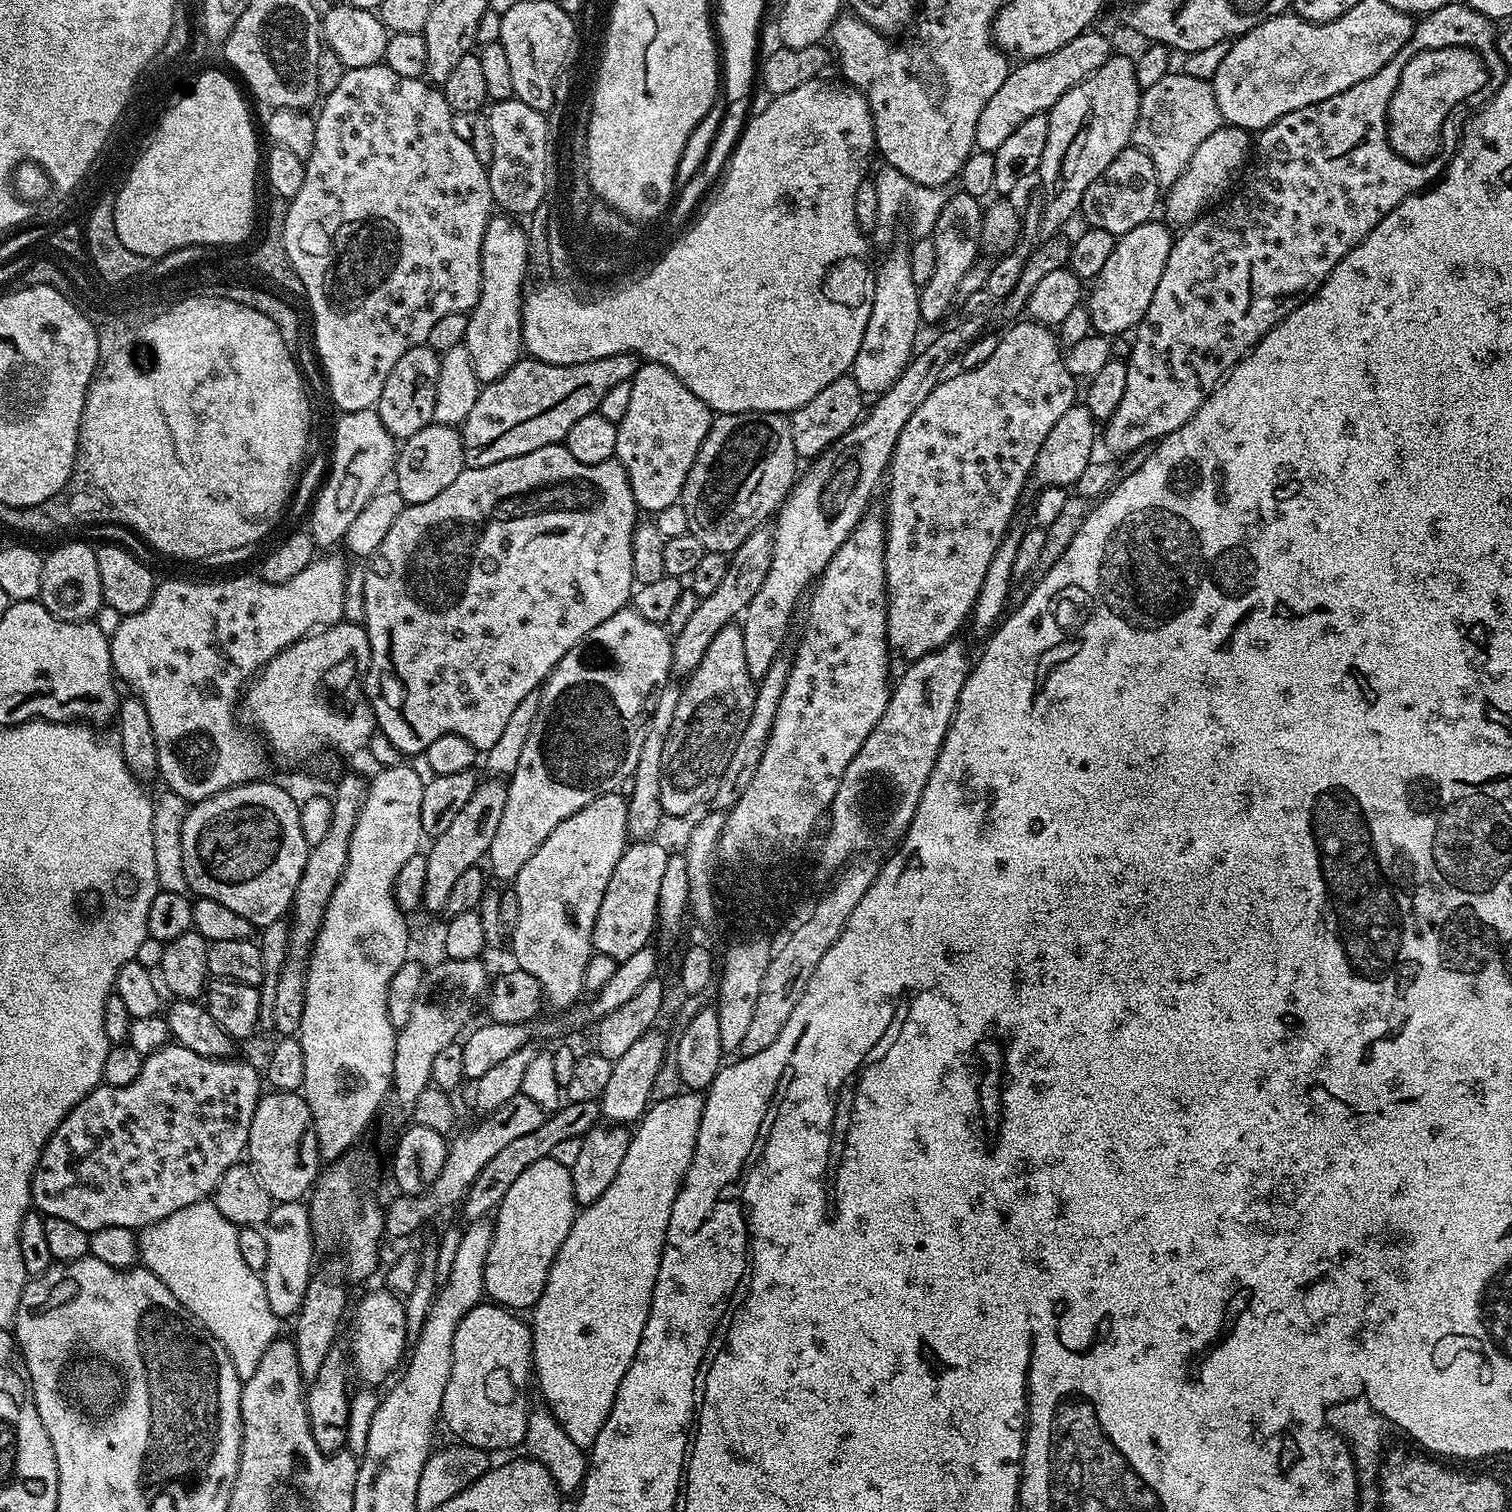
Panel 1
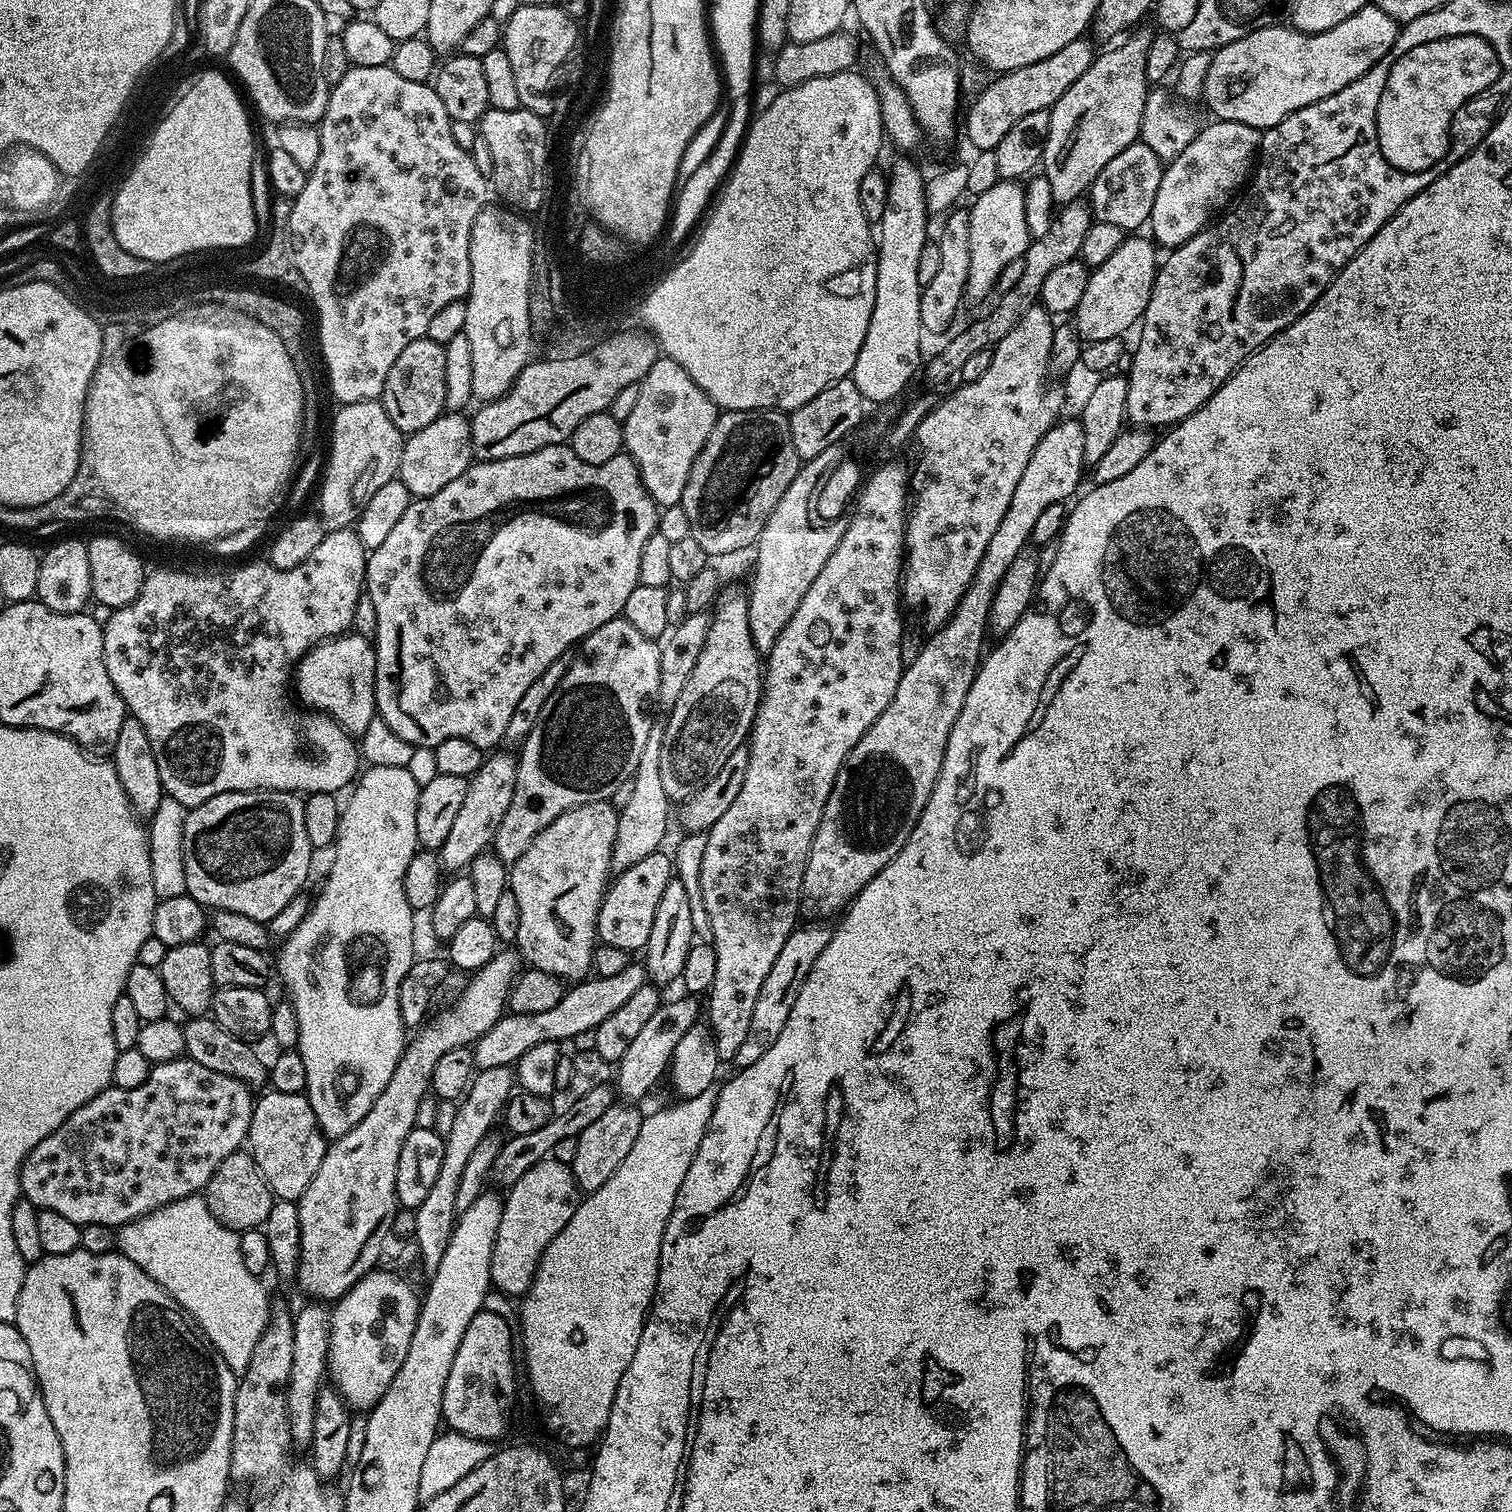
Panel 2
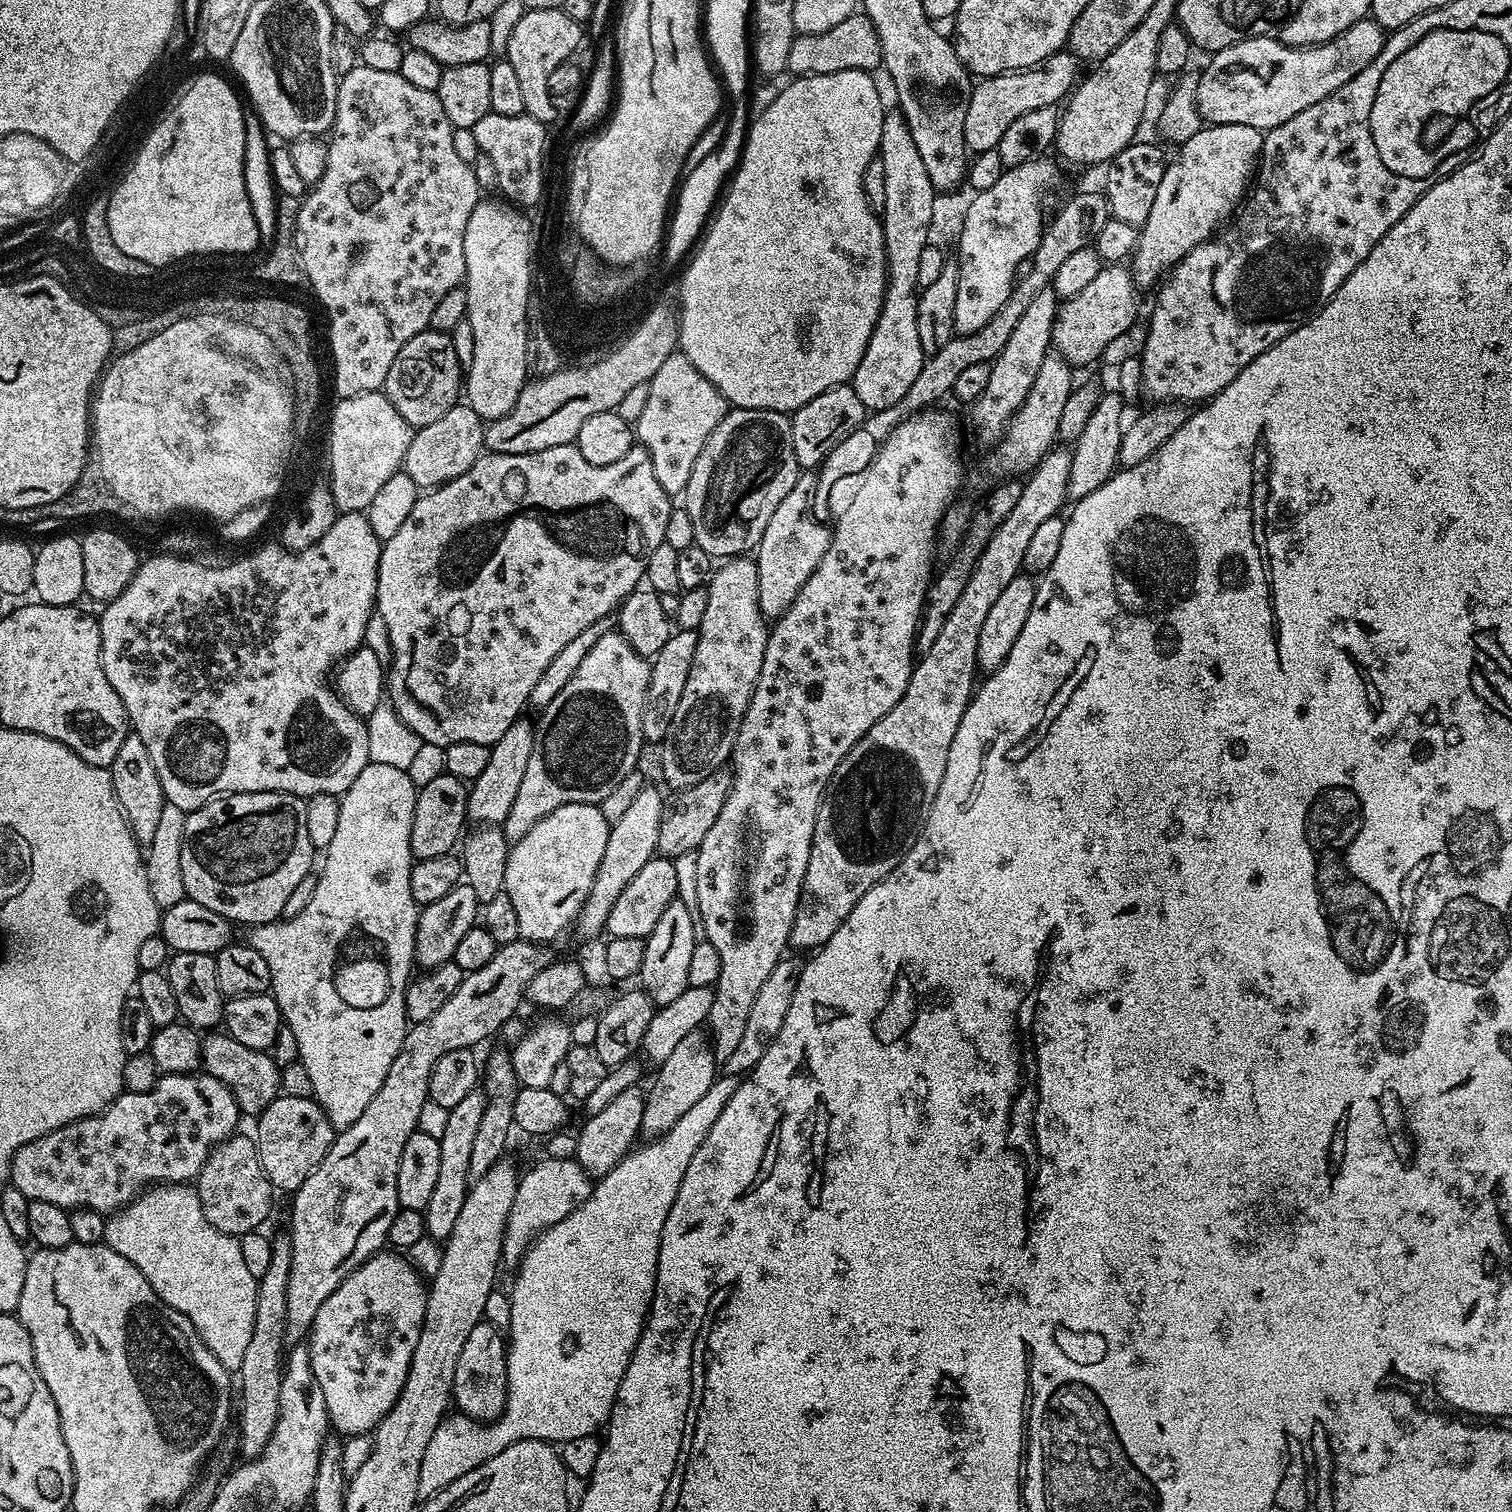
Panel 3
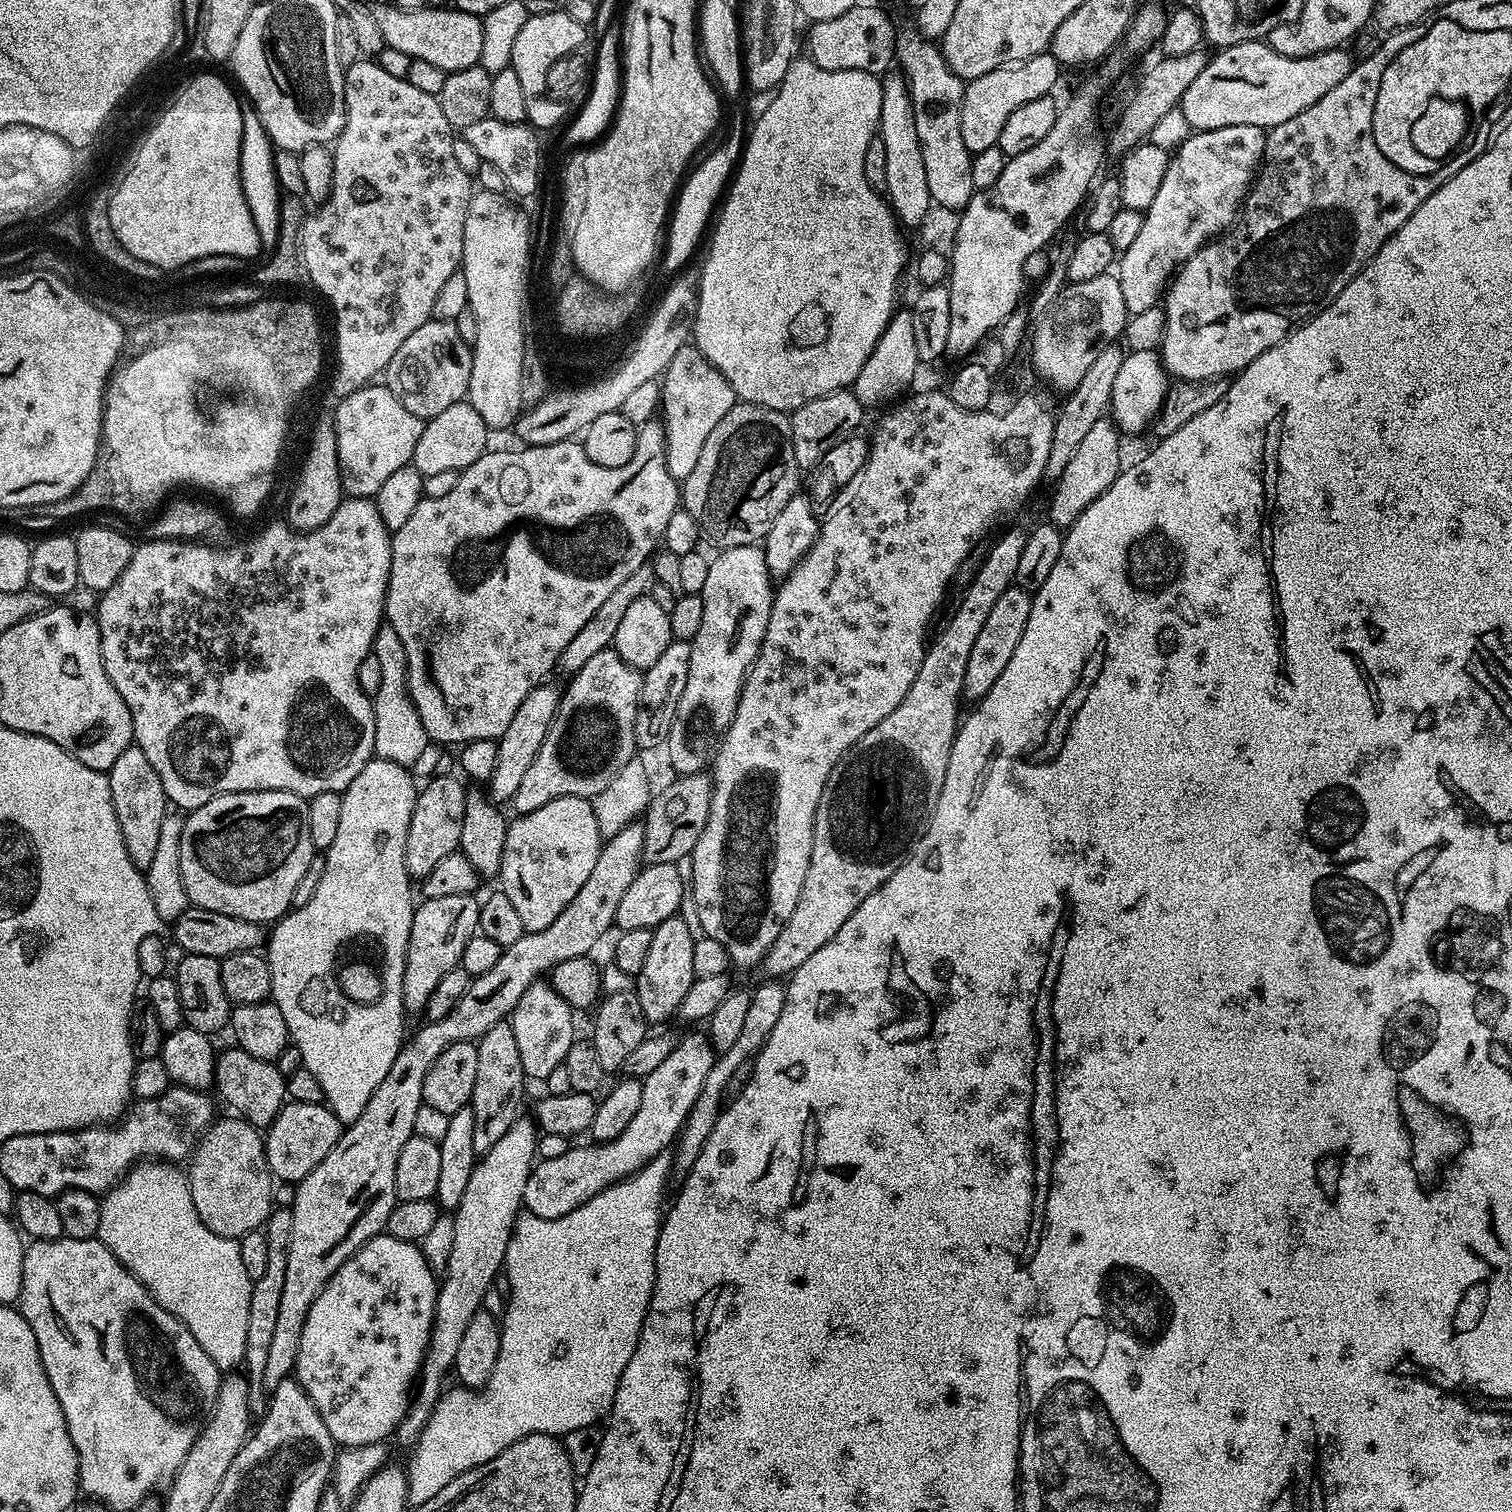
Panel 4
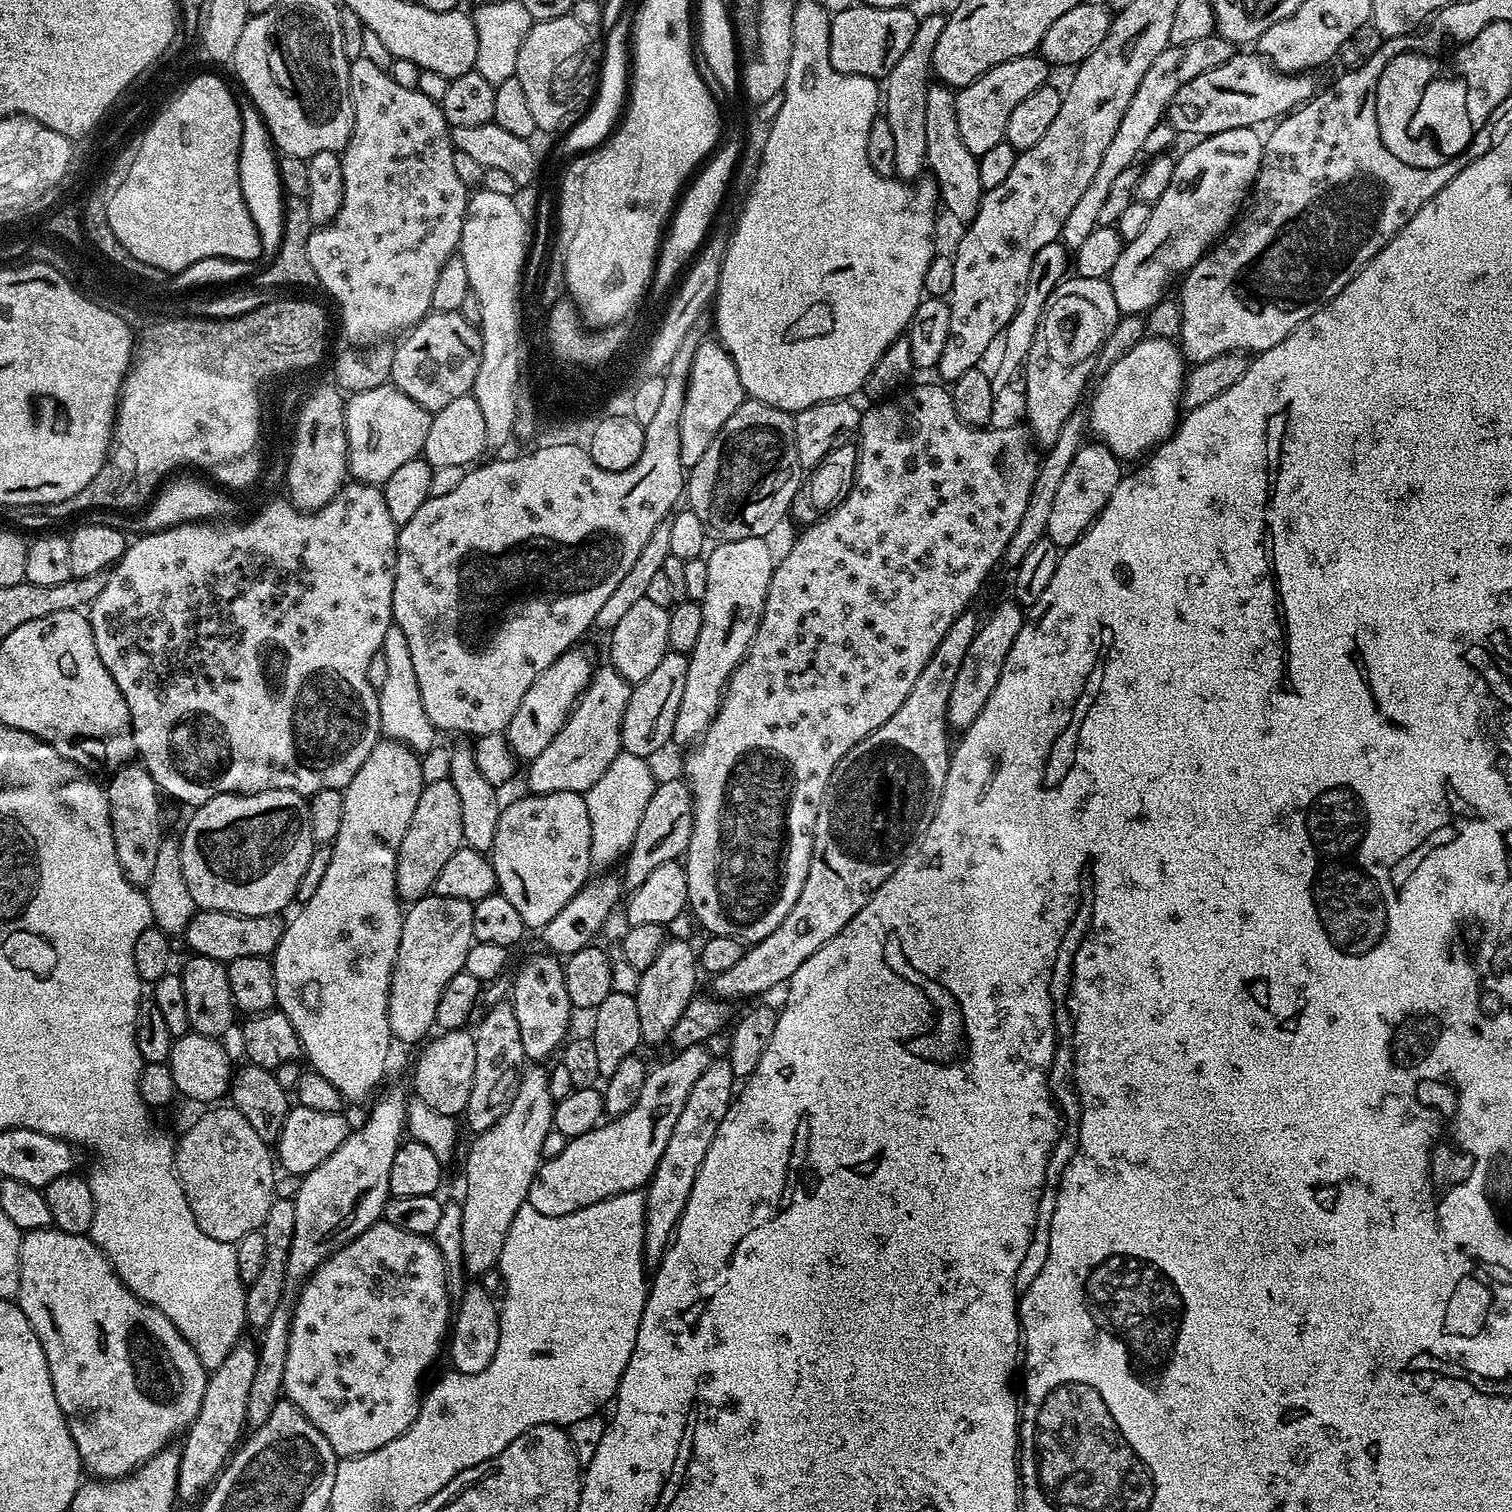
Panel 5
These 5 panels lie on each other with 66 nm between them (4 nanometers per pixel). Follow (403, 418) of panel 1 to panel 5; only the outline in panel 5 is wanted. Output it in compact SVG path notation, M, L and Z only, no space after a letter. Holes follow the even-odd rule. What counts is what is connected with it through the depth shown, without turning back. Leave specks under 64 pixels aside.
M429 311L400 342L392 352L390 380L407 396L414 398L418 406L435 414L442 410L442 406L450 406L454 398L462 398L471 393L474 378L478 378L482 338L479 327L466 322L459 311Z

